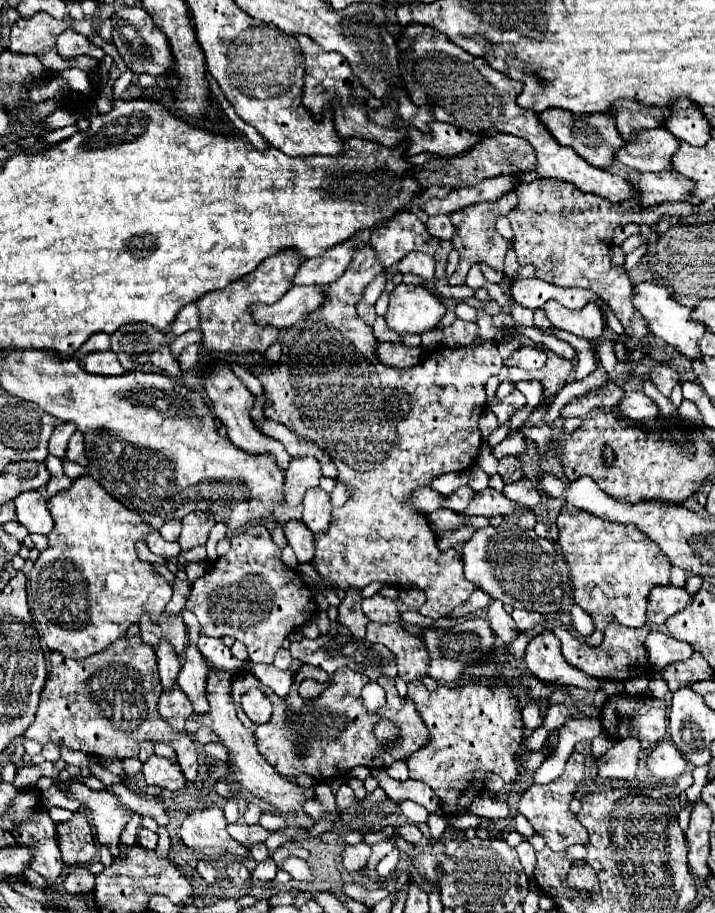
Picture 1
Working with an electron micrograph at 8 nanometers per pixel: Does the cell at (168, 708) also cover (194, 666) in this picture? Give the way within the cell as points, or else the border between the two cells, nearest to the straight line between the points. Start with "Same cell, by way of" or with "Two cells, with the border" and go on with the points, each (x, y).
Two cells, with the border (176, 685), (179, 688), (181, 688), (181, 690), (185, 693), (185, 696), (191, 701), (194, 713)

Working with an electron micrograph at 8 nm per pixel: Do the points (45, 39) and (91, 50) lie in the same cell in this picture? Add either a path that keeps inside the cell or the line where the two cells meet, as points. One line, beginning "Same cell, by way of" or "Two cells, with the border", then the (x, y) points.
Two cells, with the border (72, 28), (61, 32), (57, 36), (56, 49), (59, 56), (64, 58), (64, 61), (74, 61), (78, 57), (91, 57), (98, 61)

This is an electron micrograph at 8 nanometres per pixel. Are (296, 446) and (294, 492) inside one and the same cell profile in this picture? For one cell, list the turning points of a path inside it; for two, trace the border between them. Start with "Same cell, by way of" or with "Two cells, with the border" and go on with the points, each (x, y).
Two cells, with the border (292, 459), (307, 456), (312, 456), (313, 458), (316, 458), (321, 463), (322, 466), (322, 477)

